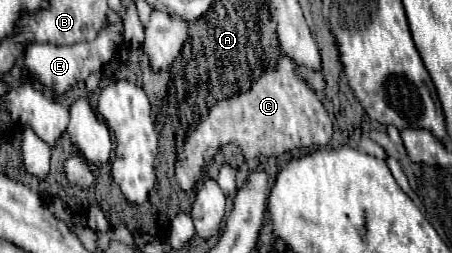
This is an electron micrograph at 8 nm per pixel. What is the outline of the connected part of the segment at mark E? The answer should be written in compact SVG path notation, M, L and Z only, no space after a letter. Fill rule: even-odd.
M109 24L107 28L103 28L95 40L91 42L79 42L73 46L53 46L53 44L31 44L25 50L25 58L23 58L23 68L39 78L43 84L47 84L47 88L51 88L57 94L67 92L73 84L77 84L79 80L87 80L87 76L91 72L99 72L105 64L111 62L111 58L115 56L119 44L123 42L123 26L121 24Z

